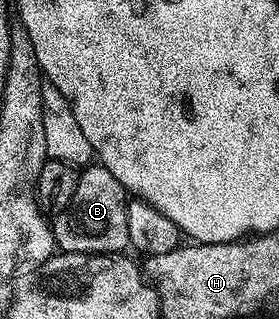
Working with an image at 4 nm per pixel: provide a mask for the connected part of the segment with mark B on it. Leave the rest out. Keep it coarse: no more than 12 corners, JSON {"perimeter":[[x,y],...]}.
{"perimeter":[[103,166],[80,173],[53,218],[65,254],[130,247],[127,190]]}

